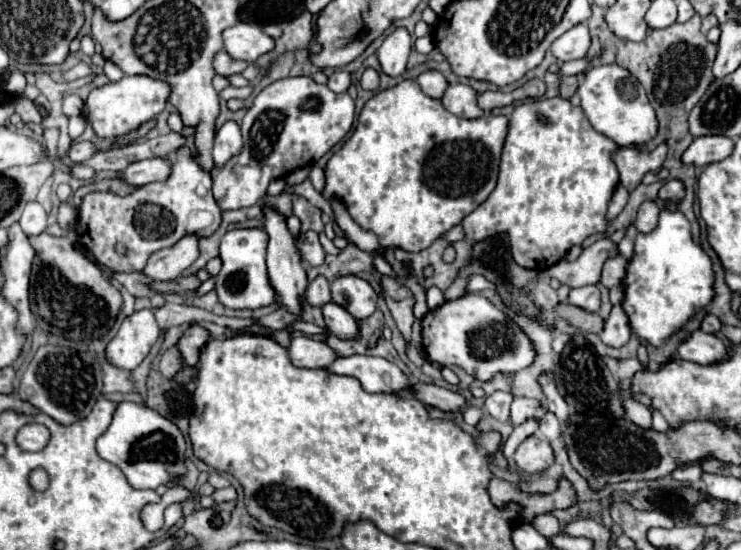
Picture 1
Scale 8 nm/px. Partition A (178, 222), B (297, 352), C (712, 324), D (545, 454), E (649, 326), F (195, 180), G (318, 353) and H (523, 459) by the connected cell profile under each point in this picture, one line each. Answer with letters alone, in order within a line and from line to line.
A F
B G
C
D H
E

